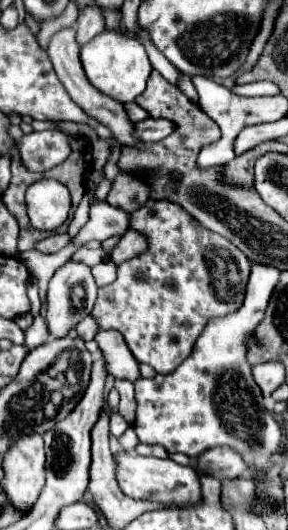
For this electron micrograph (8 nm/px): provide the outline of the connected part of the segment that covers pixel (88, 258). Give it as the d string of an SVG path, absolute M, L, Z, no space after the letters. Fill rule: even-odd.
M78 249L70 259L78 261L78 263L84 263L88 267L94 267L102 261L104 255L110 255L110 253L106 253L104 249Z

